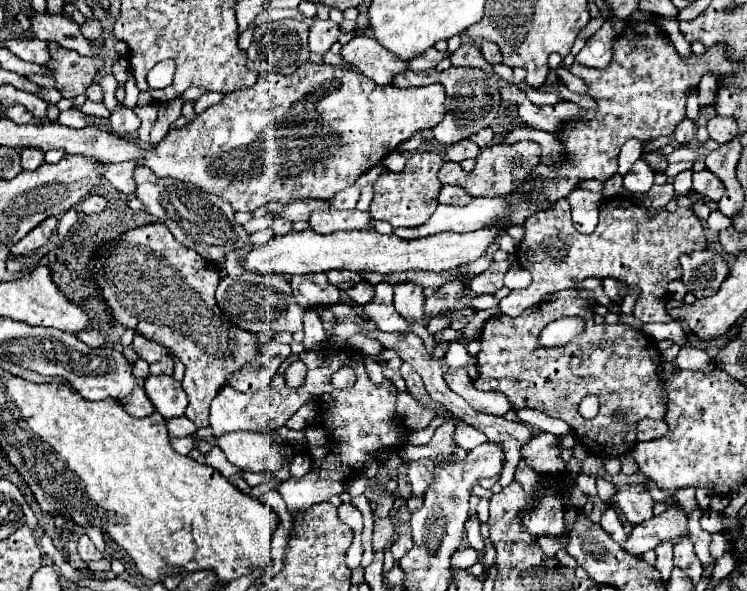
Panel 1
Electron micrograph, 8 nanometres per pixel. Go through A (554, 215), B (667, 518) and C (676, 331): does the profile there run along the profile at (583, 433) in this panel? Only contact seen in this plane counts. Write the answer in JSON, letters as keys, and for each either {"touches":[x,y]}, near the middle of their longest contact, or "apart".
{"A":{"touches":[521,313]},"B":"apart","C":{"touches":[648,335]}}

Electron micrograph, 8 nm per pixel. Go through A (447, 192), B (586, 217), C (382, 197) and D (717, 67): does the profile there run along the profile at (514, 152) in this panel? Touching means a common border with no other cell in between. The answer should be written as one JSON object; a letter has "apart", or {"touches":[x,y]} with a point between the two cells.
{"A":{"touches":[459,185]},"B":"apart","C":{"touches":[438,174]},"D":{"touches":[526,178]}}

